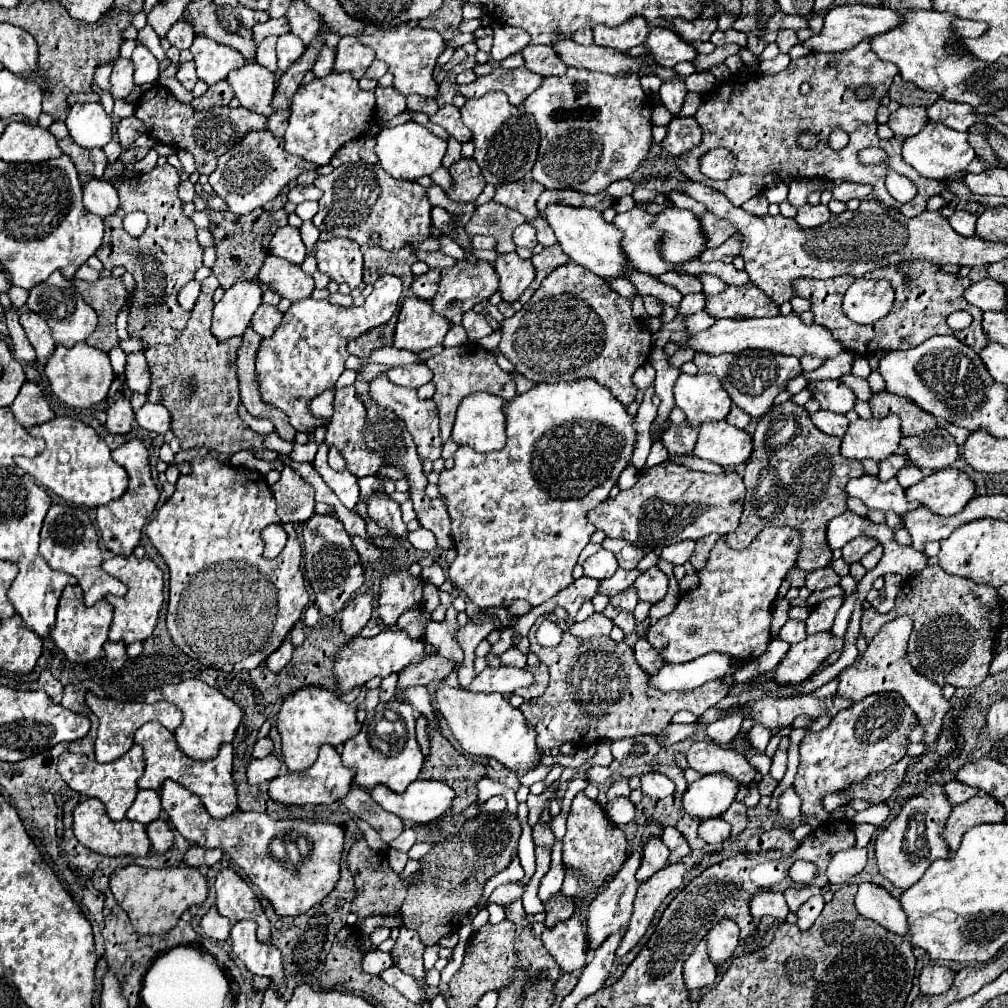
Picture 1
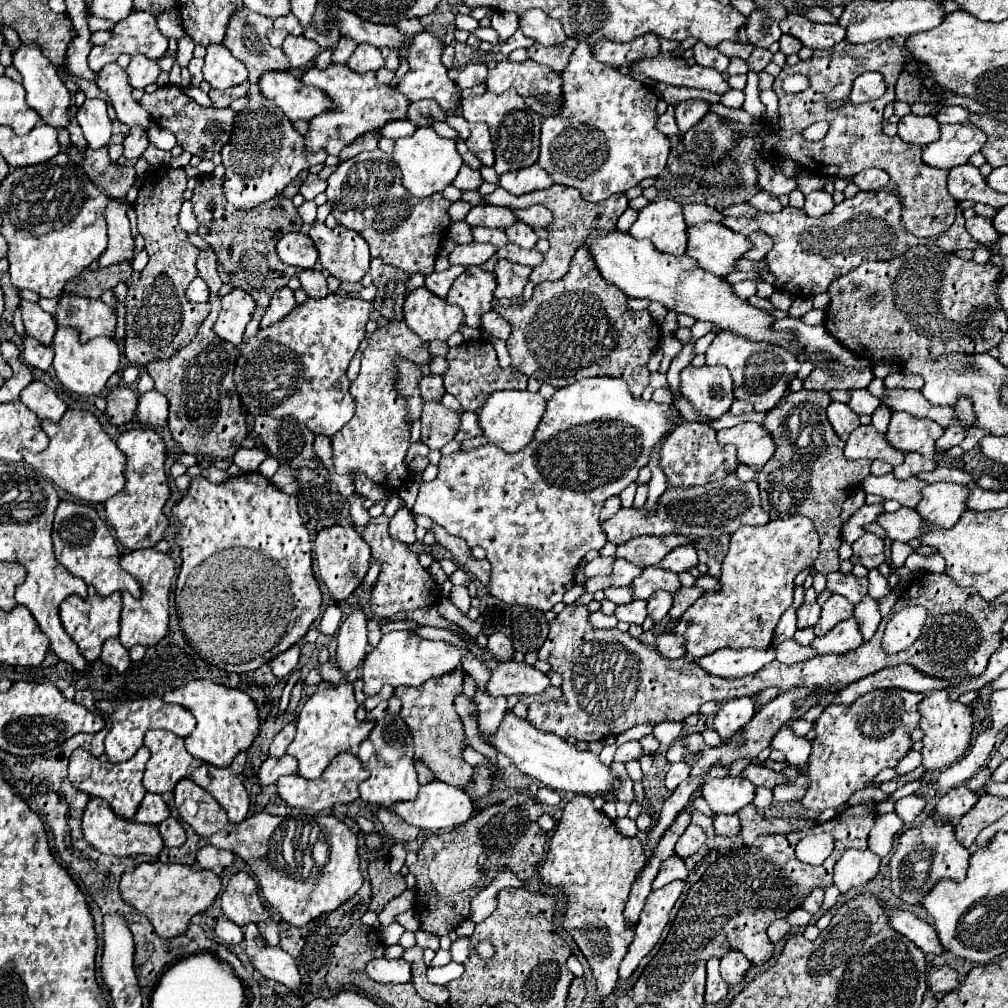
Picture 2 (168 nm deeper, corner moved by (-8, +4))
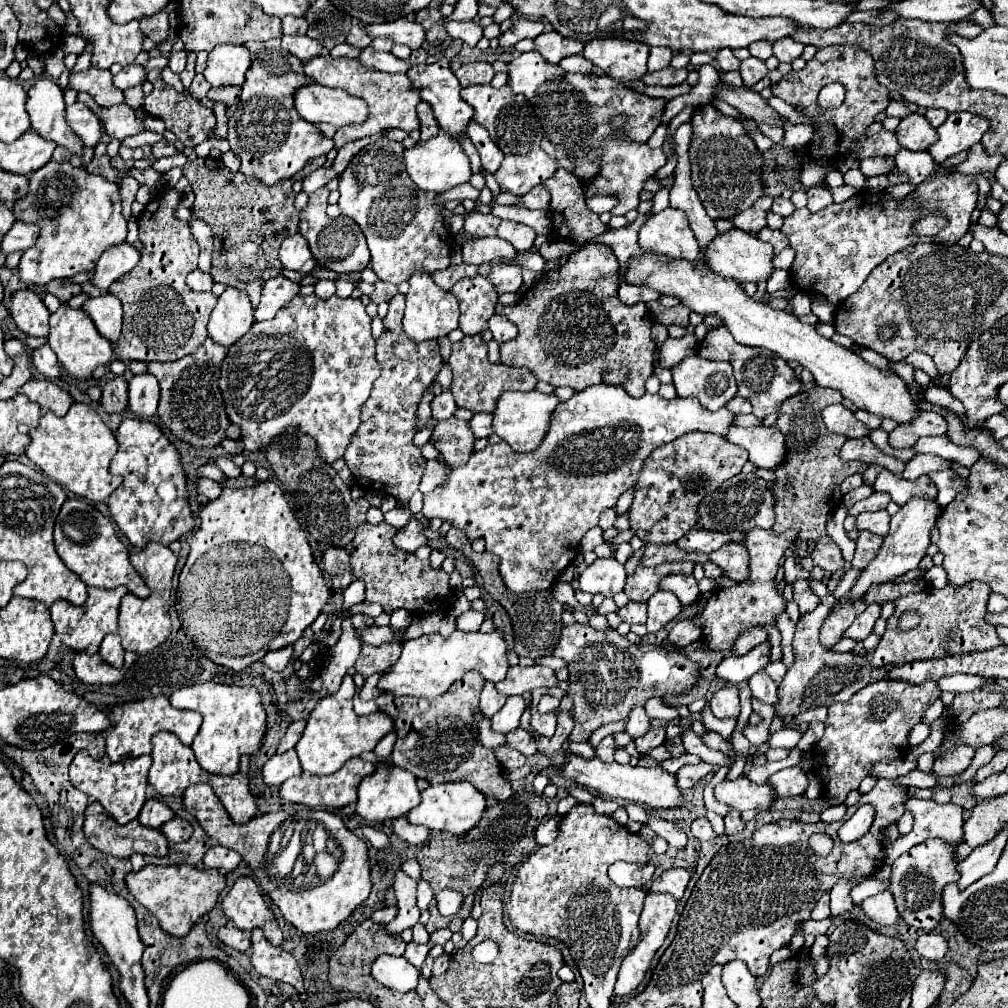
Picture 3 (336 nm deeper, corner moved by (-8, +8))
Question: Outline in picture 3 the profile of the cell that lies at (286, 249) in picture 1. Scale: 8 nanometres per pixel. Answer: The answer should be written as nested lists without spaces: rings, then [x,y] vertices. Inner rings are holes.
[[[293,234],[291,238],[285,238],[279,248],[279,262],[285,270],[309,274],[315,268],[315,258],[311,256],[311,250],[307,246],[307,240],[301,234]]]

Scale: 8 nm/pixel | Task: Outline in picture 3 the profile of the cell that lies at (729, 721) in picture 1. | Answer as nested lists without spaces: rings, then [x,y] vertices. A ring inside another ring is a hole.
[[[725,686],[725,688],[717,690],[711,696],[709,706],[717,718],[729,718],[729,716],[737,718],[739,716],[739,688]]]

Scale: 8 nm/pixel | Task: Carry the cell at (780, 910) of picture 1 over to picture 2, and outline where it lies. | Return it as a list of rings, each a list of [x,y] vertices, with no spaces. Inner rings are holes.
[[[799,908],[799,910],[791,910],[791,914],[787,914],[785,920],[787,920],[795,930],[801,930],[801,928],[797,928],[797,926],[807,926],[807,924],[811,922],[811,914],[805,912],[803,908]]]

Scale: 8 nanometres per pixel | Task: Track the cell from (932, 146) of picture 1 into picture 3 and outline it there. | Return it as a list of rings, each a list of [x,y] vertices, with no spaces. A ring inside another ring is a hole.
[[[953,112],[937,128],[939,140],[929,146],[929,154],[935,162],[943,162],[953,154],[969,150],[989,130],[989,122],[983,116],[971,112]]]

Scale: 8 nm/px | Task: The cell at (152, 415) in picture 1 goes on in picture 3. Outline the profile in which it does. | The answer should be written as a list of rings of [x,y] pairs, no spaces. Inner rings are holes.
[[[135,374],[129,380],[129,408],[141,418],[149,420],[157,412],[159,402],[159,382],[151,374]]]

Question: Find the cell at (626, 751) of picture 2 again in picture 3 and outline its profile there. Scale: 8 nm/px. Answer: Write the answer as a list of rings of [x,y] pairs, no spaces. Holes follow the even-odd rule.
[[[607,736],[595,748],[595,756],[603,762],[613,762],[613,754],[615,754],[615,740],[613,740],[613,736]]]

